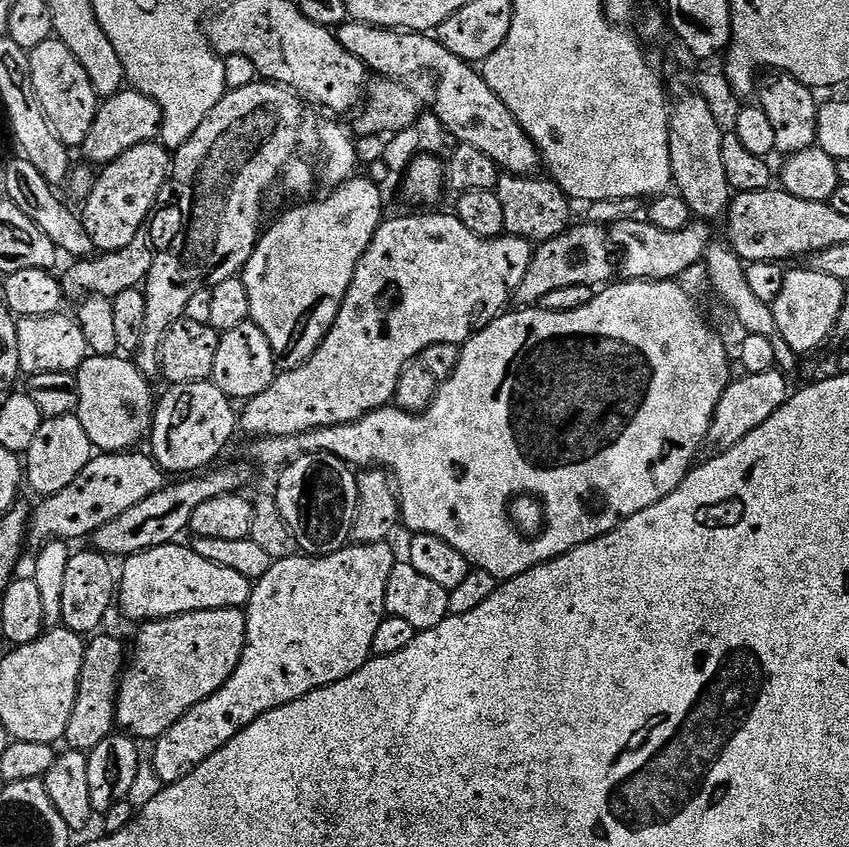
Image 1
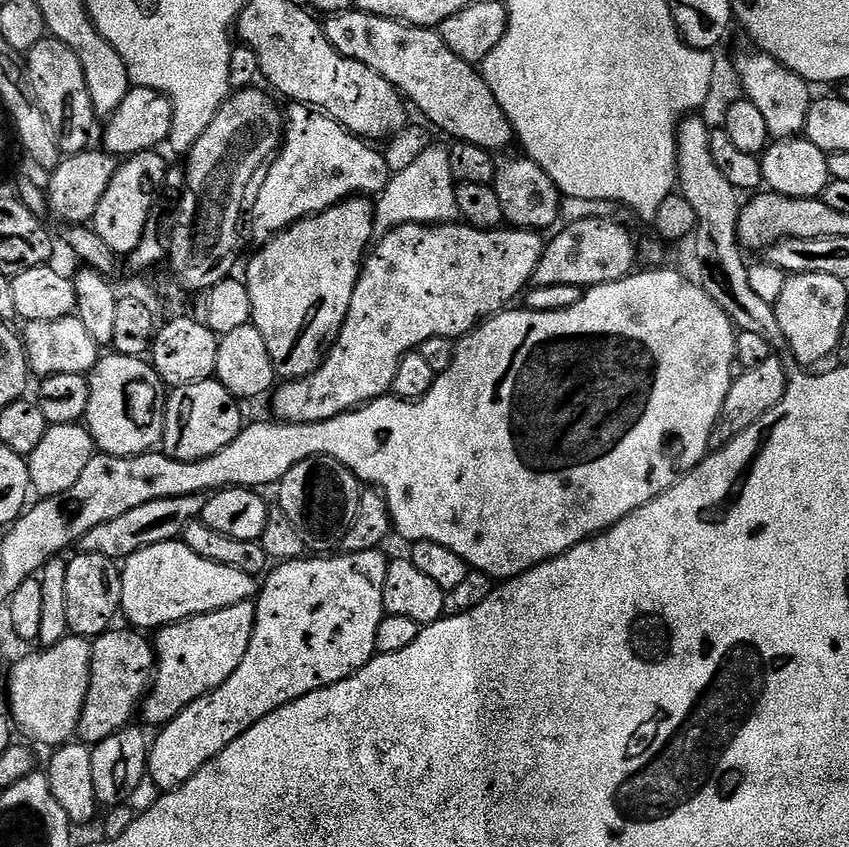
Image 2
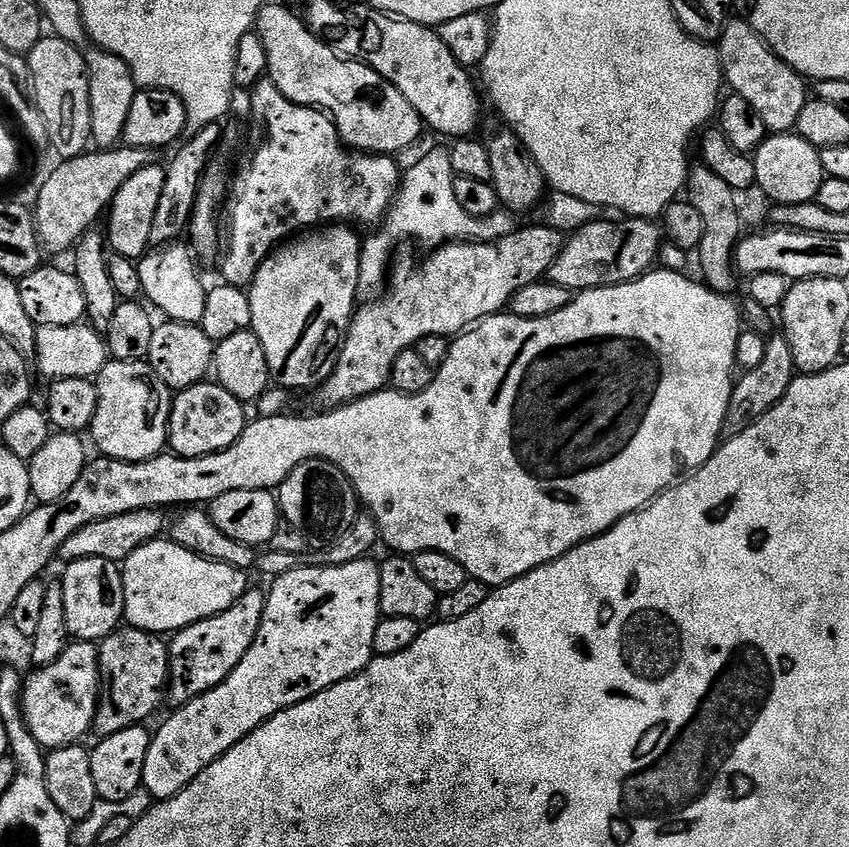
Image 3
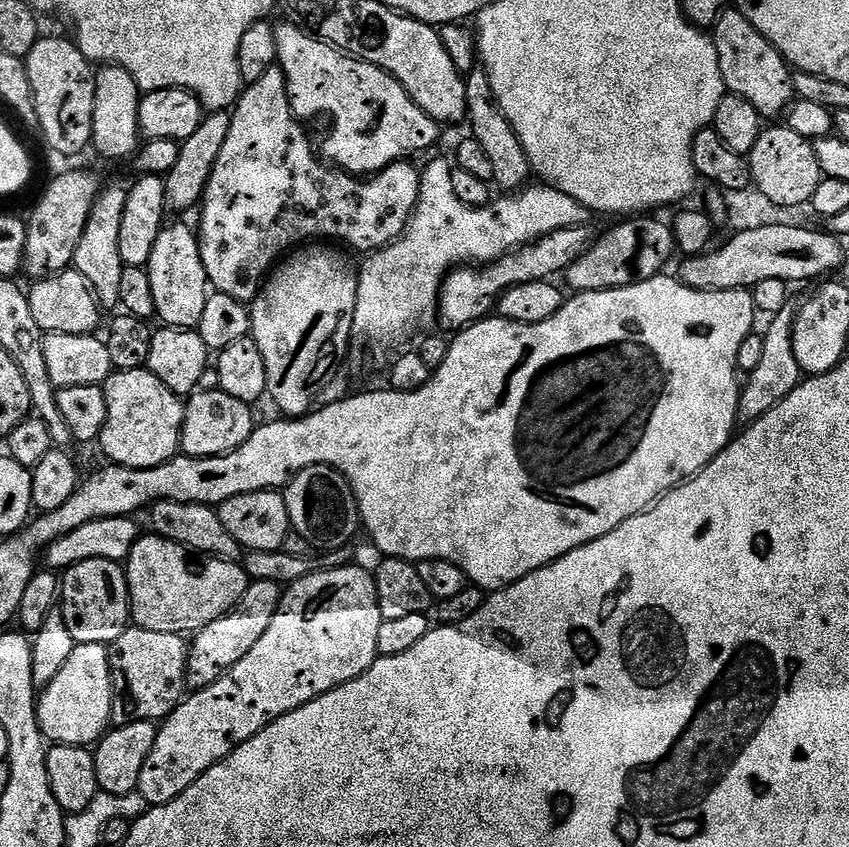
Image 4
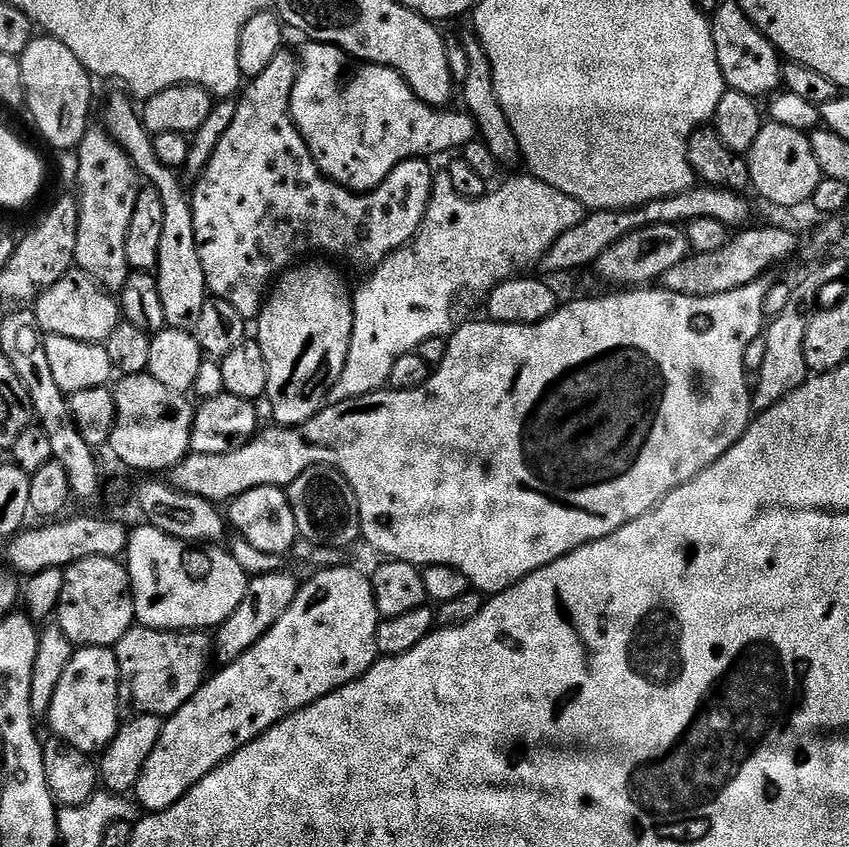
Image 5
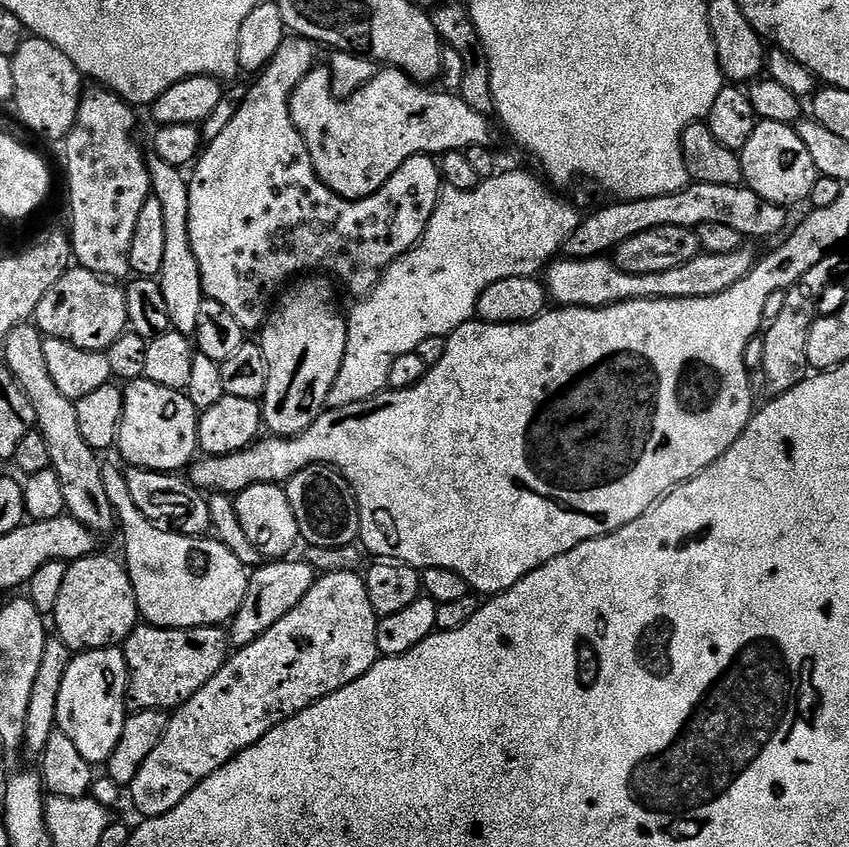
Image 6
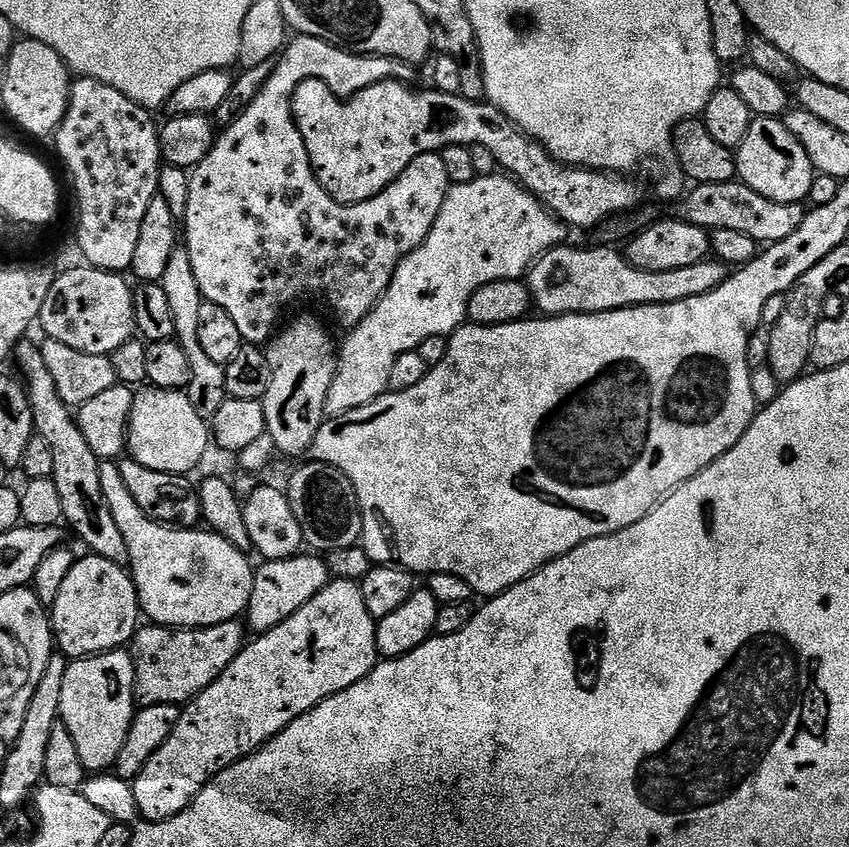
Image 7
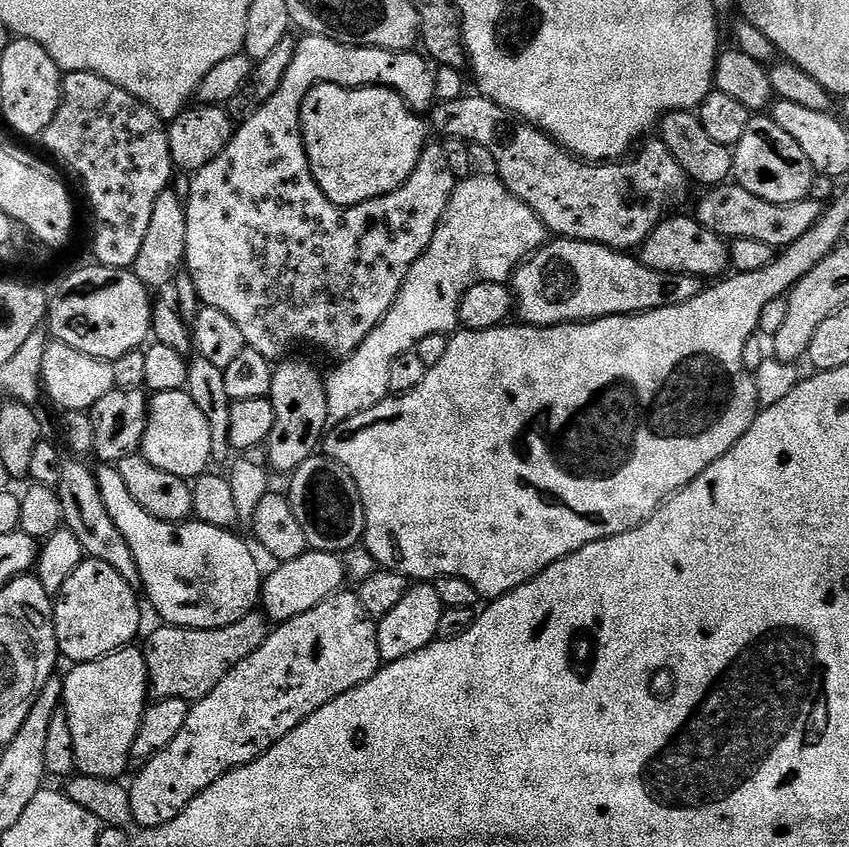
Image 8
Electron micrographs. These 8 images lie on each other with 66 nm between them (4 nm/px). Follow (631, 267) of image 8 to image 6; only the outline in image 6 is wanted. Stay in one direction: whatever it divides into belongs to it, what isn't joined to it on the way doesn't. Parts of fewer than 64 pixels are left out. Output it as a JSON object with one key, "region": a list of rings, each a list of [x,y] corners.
{"region":[[[745,246],[734,250],[734,254],[710,254],[701,252],[690,258],[690,262],[674,266],[674,270],[658,270],[658,274],[626,274],[611,259],[595,256],[589,260],[574,260],[557,258],[547,265],[548,280],[546,287],[548,295],[557,305],[565,308],[608,308],[611,304],[621,304],[627,300],[685,300],[686,298],[710,298],[730,290],[756,265],[757,253],[752,253],[751,247]]]}

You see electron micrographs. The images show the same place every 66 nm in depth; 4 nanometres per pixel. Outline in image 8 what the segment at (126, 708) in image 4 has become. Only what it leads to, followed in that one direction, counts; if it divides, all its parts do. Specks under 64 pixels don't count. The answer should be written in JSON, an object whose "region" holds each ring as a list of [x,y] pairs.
{"region":[[[253,610],[245,614],[237,624],[225,628],[177,628],[159,626],[142,644],[148,686],[156,700],[178,698],[195,702],[208,696],[238,662],[250,658],[262,642],[266,642],[270,631],[270,621],[263,611]]]}

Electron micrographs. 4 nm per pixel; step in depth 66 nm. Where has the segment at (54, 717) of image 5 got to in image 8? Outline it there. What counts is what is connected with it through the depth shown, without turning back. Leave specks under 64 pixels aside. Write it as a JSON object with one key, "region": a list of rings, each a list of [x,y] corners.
{"region":[[[129,646],[101,660],[91,660],[69,669],[68,676],[63,677],[62,710],[70,722],[79,775],[120,780],[123,772],[129,771],[130,750],[144,710],[150,703],[144,653],[139,647]]]}

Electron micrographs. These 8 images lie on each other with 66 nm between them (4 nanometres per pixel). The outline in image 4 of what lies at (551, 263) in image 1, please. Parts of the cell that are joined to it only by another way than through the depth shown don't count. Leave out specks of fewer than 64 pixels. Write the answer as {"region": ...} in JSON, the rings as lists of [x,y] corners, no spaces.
{"region":[[[628,218],[617,228],[612,228],[609,232],[604,232],[595,239],[595,242],[586,250],[586,254],[582,254],[582,258],[578,258],[578,262],[574,262],[568,268],[566,279],[572,287],[573,293],[578,292],[601,292],[607,288],[621,288],[622,286],[630,286],[637,284],[643,280],[649,280],[655,276],[661,275],[665,271],[664,268],[672,260],[672,255],[677,255],[676,239],[672,233],[671,223],[660,220],[648,220],[652,218]]]}

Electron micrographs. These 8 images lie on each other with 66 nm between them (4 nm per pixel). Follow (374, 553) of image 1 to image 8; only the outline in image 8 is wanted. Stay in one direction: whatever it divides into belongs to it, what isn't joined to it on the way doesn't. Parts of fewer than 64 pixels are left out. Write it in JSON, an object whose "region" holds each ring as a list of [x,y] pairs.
{"region":[[[341,590],[326,598],[326,602],[314,606],[314,610],[306,610],[306,614],[298,614],[298,618],[273,627],[266,642],[262,642],[250,658],[238,662],[238,666],[234,666],[208,696],[189,707],[186,722],[182,730],[178,730],[178,738],[174,738],[166,750],[154,754],[154,758],[135,773],[136,781],[128,788],[132,818],[141,829],[157,828],[178,818],[188,803],[202,794],[206,786],[222,778],[222,774],[257,760],[263,752],[286,738],[294,726],[314,714],[314,710],[326,706],[326,702],[338,698],[338,694],[354,690],[354,686],[366,682],[382,667],[376,624],[366,610],[362,610],[359,595],[348,591]]]}

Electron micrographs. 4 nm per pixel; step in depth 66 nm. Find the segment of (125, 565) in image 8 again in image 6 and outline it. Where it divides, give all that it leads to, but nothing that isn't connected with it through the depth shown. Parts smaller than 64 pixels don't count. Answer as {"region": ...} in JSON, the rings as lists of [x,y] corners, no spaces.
{"region":[[[25,322],[10,332],[6,346],[2,349],[3,367],[14,374],[18,386],[30,398],[36,415],[35,431],[46,438],[50,450],[52,471],[58,474],[58,482],[62,482],[62,498],[67,515],[72,516],[82,526],[104,538],[107,532],[117,531],[116,510],[110,506],[110,497],[106,494],[106,486],[102,482],[105,469],[100,465],[101,457],[90,446],[86,446],[82,433],[78,430],[78,410],[76,401],[66,398],[66,394],[58,391],[58,385],[46,367],[46,353],[42,351],[46,337],[35,323]]]}

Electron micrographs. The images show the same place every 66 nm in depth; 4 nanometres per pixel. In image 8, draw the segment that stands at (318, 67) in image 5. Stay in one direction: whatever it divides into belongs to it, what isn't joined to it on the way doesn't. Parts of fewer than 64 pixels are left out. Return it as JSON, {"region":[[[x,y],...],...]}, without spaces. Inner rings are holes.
{"region":[[[315,84],[302,102],[300,129],[312,177],[318,182],[322,194],[340,208],[353,208],[401,188],[430,143],[428,124],[420,116],[423,115],[409,108],[397,92],[388,88],[343,88],[337,84]],[[465,94],[459,100],[437,103],[431,109],[430,115],[432,124],[441,132],[441,137],[467,140],[469,144],[490,149],[494,154],[494,162],[498,162],[498,178],[504,183],[506,190],[526,202],[526,206],[530,206],[530,210],[538,214],[545,228],[556,238],[585,240],[617,250],[639,249],[645,238],[665,219],[664,207],[667,206],[668,199],[690,184],[682,166],[674,162],[674,154],[666,150],[659,138],[652,138],[644,149],[641,147],[631,158],[624,158],[619,162],[589,162],[573,156],[539,128],[533,128],[519,116],[513,116],[511,112],[498,107],[493,100],[479,94]]]}

